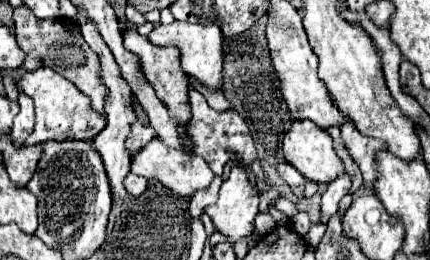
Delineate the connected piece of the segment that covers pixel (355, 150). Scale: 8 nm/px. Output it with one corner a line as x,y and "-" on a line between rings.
352,120
344,122
340,130
342,130
342,140
344,140
344,144
346,144
348,150
350,150
350,156
356,160
356,164
358,164
360,170
362,170
364,184
372,188
372,186
374,186
374,178
376,178
374,154
376,154
378,150
384,150
386,144
384,144
382,140
378,140
378,138
362,136

